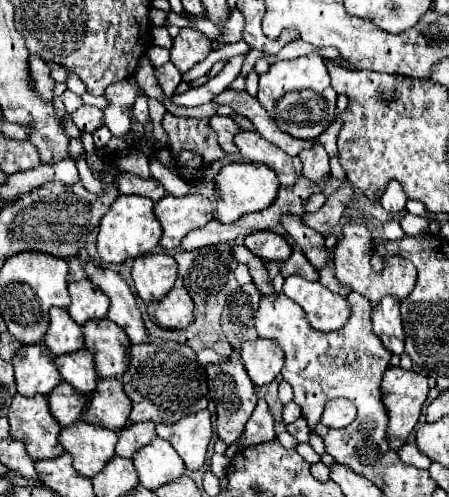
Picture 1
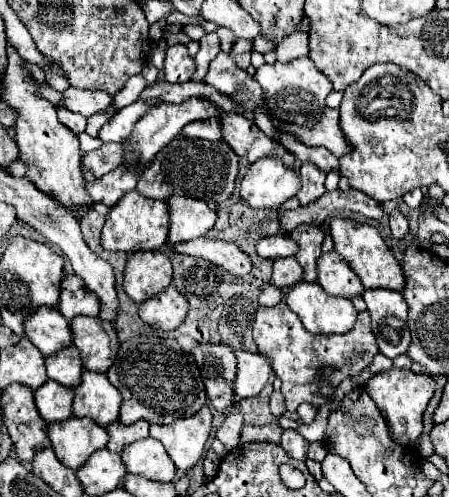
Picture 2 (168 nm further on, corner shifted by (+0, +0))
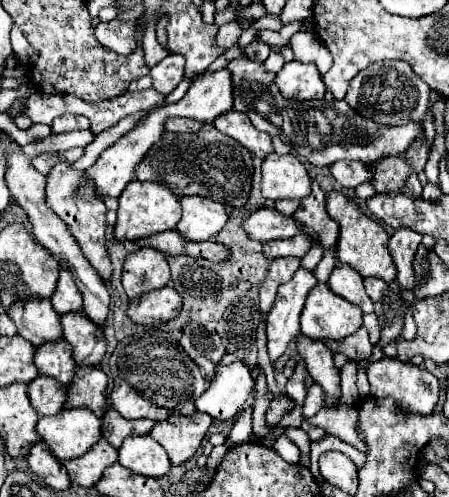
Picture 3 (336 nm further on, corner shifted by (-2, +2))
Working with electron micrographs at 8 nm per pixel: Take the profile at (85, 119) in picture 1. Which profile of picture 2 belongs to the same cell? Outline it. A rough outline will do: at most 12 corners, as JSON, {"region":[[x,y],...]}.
{"region":[[65,108],[57,112],[61,124],[75,134],[85,132],[87,118]]}

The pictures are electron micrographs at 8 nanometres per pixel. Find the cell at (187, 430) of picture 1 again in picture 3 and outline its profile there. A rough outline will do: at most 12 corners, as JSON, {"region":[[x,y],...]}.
{"region":[[201,412],[157,422],[151,438],[179,466],[197,452],[213,418]]}

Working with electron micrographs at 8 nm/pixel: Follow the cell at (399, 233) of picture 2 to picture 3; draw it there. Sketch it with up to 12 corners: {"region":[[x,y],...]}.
{"region":[[397,228],[389,252],[401,288],[415,286],[413,256],[421,234]]}

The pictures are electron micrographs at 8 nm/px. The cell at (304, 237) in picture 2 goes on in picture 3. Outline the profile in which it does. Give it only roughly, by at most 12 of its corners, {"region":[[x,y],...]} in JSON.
{"region":[[299,266],[279,286],[267,318],[267,350],[275,362],[299,336],[299,316],[313,270]]}

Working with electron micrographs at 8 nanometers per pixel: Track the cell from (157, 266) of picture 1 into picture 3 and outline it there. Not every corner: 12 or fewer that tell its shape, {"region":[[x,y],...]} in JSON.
{"region":[[153,248],[127,254],[129,298],[165,288],[169,264]]}

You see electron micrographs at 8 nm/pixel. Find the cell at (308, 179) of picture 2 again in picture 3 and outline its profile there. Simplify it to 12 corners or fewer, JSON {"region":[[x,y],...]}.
{"region":[[317,180],[295,218],[323,248],[335,248],[339,226],[325,210]]}

